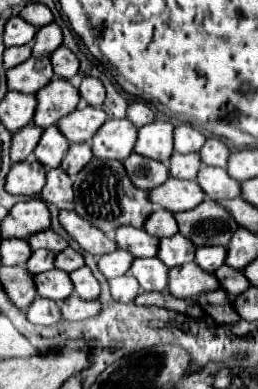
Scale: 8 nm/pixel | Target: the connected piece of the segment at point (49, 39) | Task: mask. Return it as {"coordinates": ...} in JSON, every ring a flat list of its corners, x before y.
{"coordinates":[[53,21,53,23,49,23,37,31,37,43,33,45,33,57,51,55,61,43,63,43,61,27]]}

